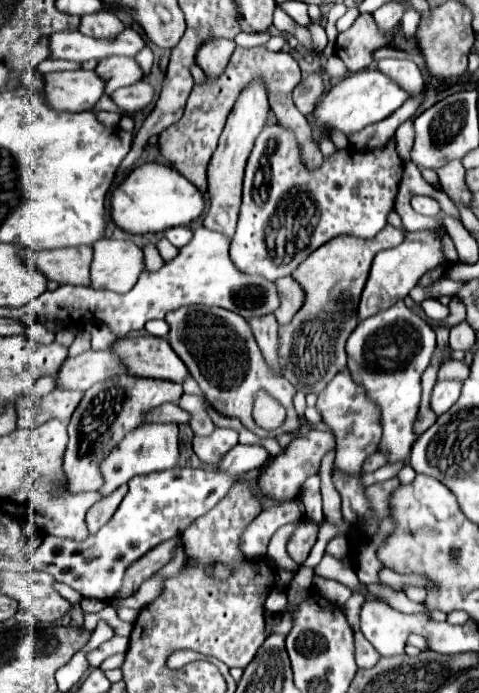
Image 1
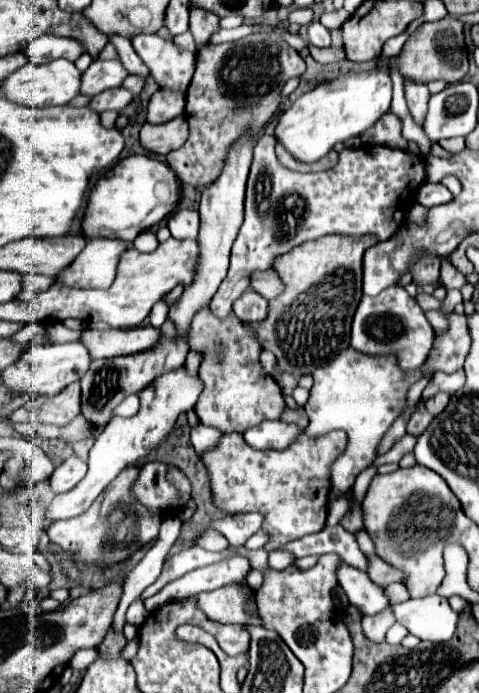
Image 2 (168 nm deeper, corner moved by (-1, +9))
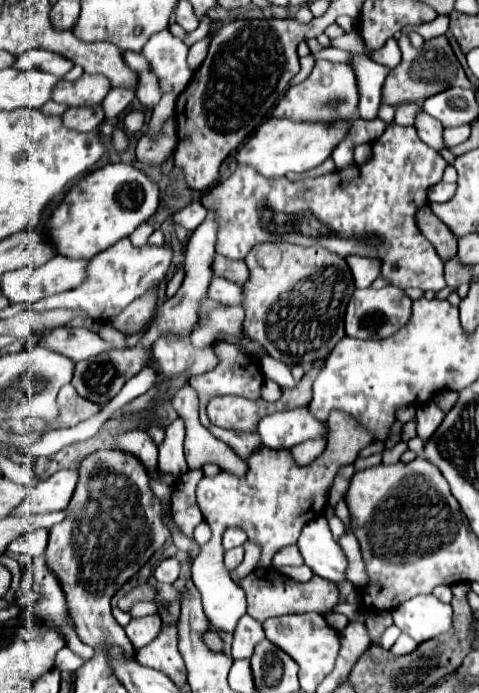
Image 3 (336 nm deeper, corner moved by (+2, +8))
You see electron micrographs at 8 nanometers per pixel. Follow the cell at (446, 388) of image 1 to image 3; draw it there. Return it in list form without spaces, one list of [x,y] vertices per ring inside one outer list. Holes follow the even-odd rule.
[[[430,399],[422,405],[418,405],[418,411],[416,411],[416,423],[418,423],[418,437],[420,439],[428,439],[438,423],[444,419],[444,411]]]

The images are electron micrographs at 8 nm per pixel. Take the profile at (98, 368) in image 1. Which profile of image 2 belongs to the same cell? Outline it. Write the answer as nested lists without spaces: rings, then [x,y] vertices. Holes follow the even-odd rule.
[[[67,342],[67,344],[31,344],[17,362],[7,366],[1,372],[1,384],[7,386],[15,396],[55,396],[63,388],[67,388],[71,382],[77,382],[83,378],[83,374],[89,370],[91,356],[79,342]]]

